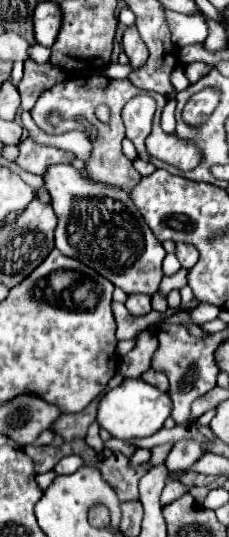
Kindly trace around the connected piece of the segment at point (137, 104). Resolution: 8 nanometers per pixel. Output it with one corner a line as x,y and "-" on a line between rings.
138,95
134,97
130,103
126,103
126,107
122,109
122,119
124,119
124,125
126,125
126,137
134,143
136,151
138,151
138,157
144,159
144,161
152,161
152,165
156,169
162,169
162,167
168,167
170,173
176,173
176,175
182,175
182,177
188,177
188,179
194,179
198,181
198,167
192,169
192,171
176,171
176,167
172,165
166,165
158,159
150,159
150,155
146,153
146,137
150,135
150,127
152,127
152,99
148,99
146,95

